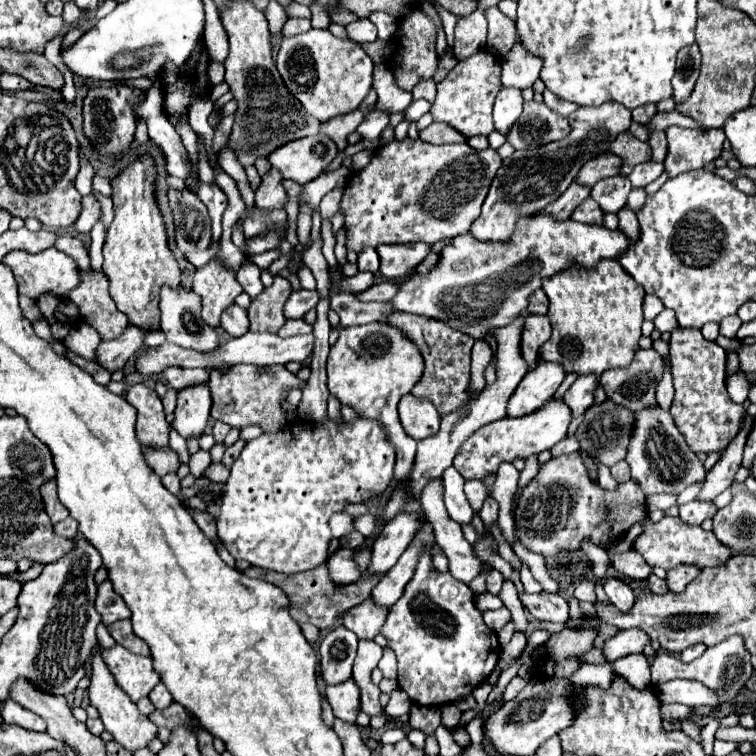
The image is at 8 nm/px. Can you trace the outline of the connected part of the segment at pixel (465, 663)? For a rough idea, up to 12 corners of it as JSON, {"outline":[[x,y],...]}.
{"outline":[[420,556],[380,634],[412,702],[450,704],[494,670],[474,592]]}

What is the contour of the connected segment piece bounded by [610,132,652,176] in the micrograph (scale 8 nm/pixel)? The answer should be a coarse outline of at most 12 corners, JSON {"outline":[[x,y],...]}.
{"outline":[[622,132],[610,152],[624,160],[620,176],[648,162],[650,144],[640,142],[630,132]]}

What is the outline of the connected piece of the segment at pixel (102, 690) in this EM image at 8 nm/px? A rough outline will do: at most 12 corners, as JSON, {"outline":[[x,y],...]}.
{"outline":[[100,652],[90,704],[130,754],[148,748],[156,724],[116,684]]}

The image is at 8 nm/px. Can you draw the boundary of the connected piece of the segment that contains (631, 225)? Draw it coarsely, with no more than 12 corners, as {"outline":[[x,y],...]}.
{"outline":[[630,208],[618,212],[620,230],[630,238],[640,238],[640,224]]}

